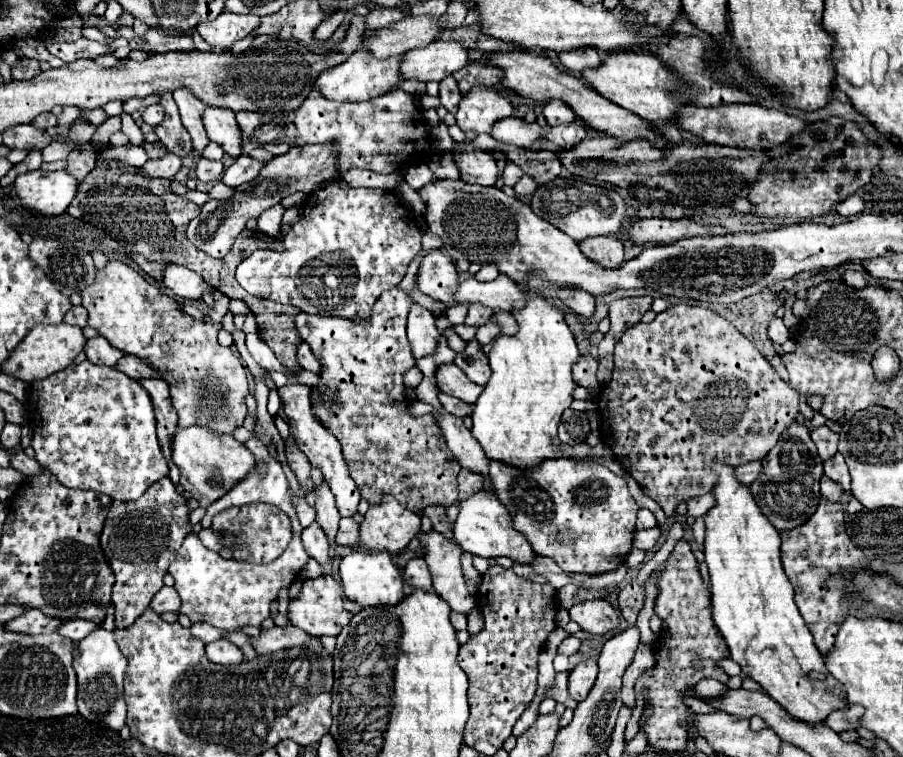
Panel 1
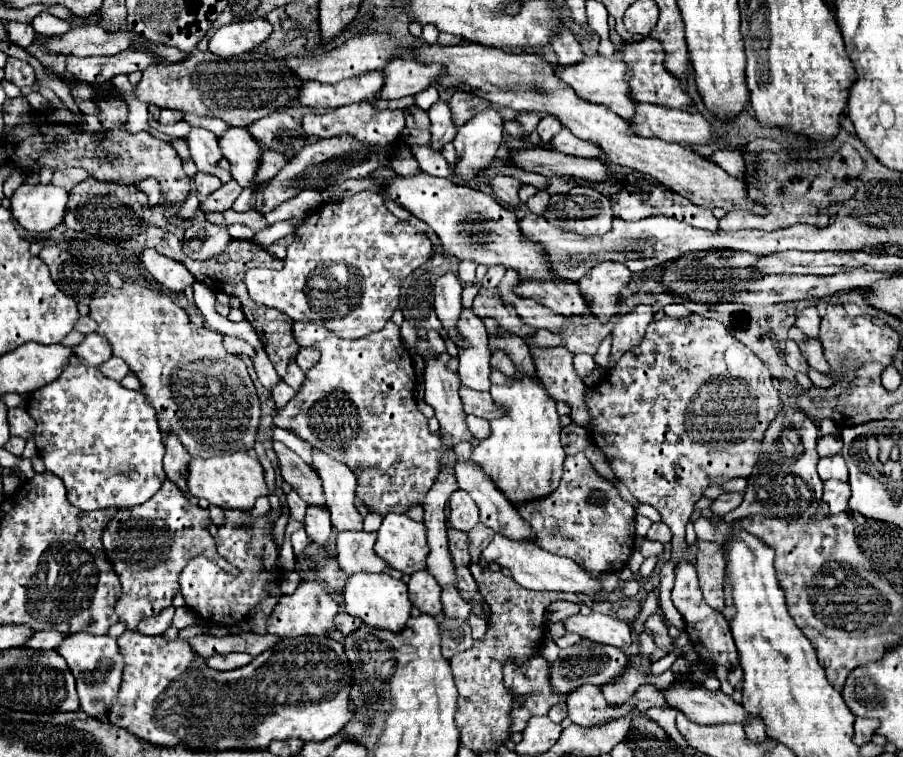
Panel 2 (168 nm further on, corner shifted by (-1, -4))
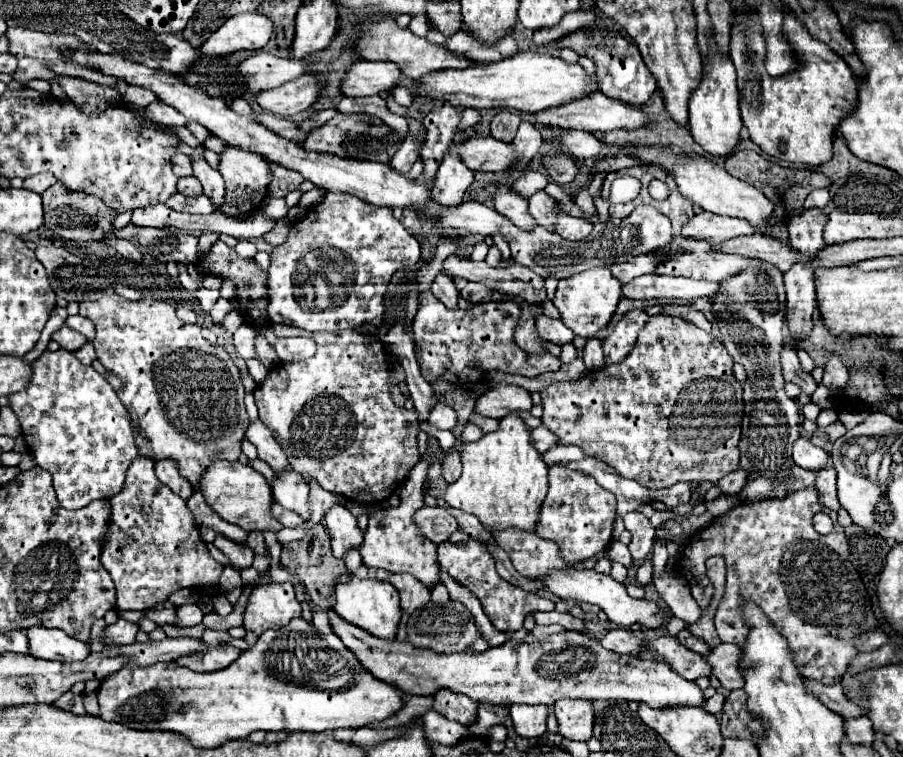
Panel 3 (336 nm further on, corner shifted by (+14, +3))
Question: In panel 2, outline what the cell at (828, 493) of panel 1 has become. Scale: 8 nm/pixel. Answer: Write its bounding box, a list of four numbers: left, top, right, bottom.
[824,480,850,514]

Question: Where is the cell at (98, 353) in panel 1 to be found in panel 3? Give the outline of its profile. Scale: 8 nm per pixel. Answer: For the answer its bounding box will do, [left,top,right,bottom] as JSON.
[51,325,87,351]

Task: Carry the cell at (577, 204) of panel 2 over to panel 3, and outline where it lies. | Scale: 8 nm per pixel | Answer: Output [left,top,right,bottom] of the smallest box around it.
[555,205,593,241]

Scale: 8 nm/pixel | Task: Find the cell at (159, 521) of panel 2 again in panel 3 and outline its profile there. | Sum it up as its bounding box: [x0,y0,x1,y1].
[101,457,223,611]

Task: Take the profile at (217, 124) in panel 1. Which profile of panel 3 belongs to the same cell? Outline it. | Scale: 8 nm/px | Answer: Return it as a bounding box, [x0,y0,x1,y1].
[219,145,271,217]

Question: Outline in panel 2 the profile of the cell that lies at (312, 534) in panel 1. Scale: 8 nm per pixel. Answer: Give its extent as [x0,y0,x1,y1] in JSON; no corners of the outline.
[304,504,332,544]

